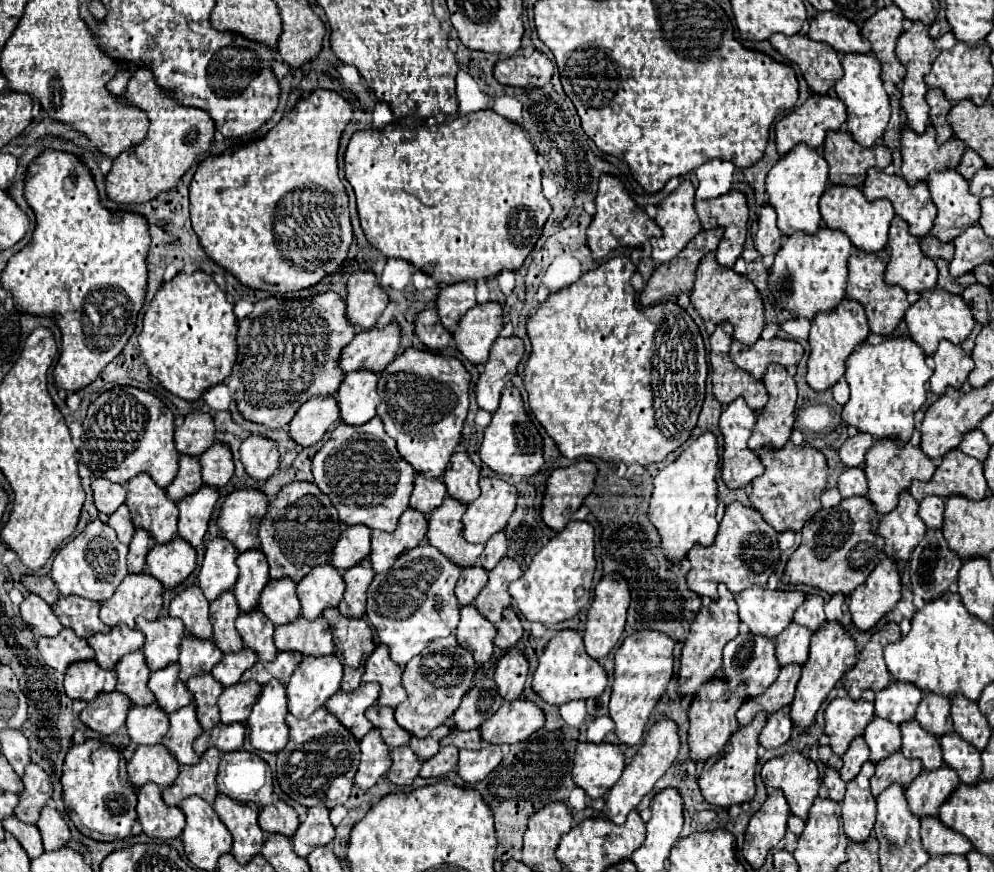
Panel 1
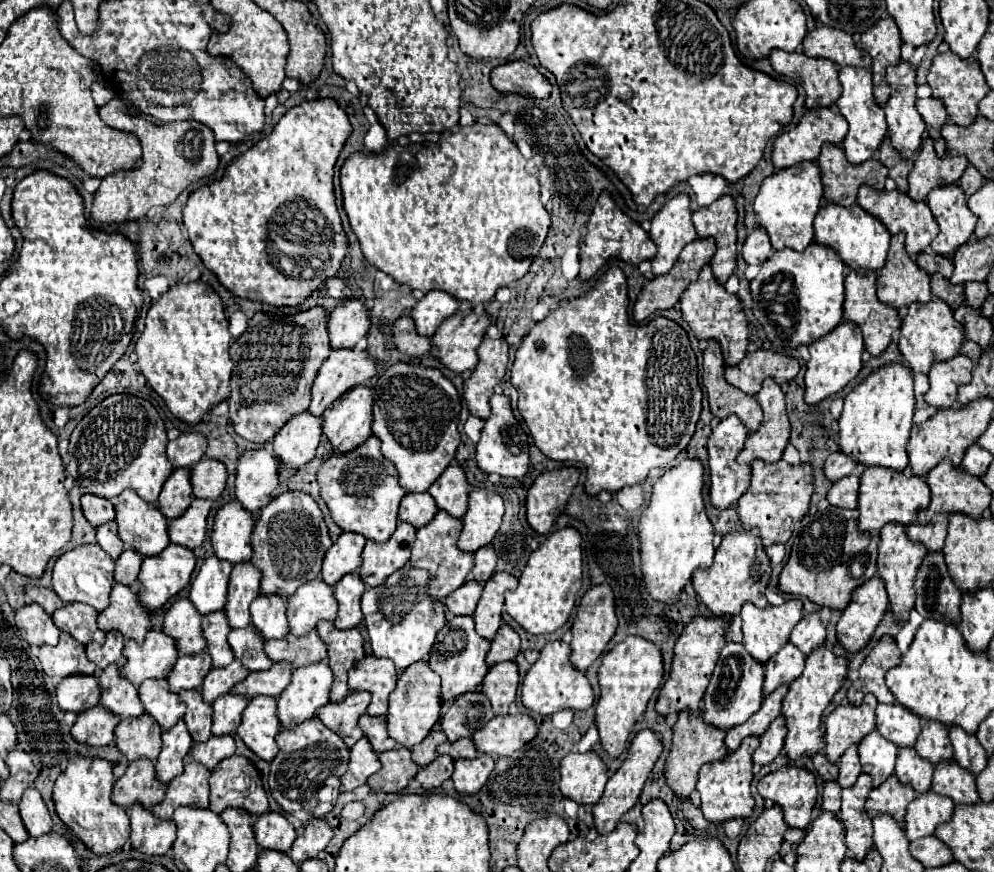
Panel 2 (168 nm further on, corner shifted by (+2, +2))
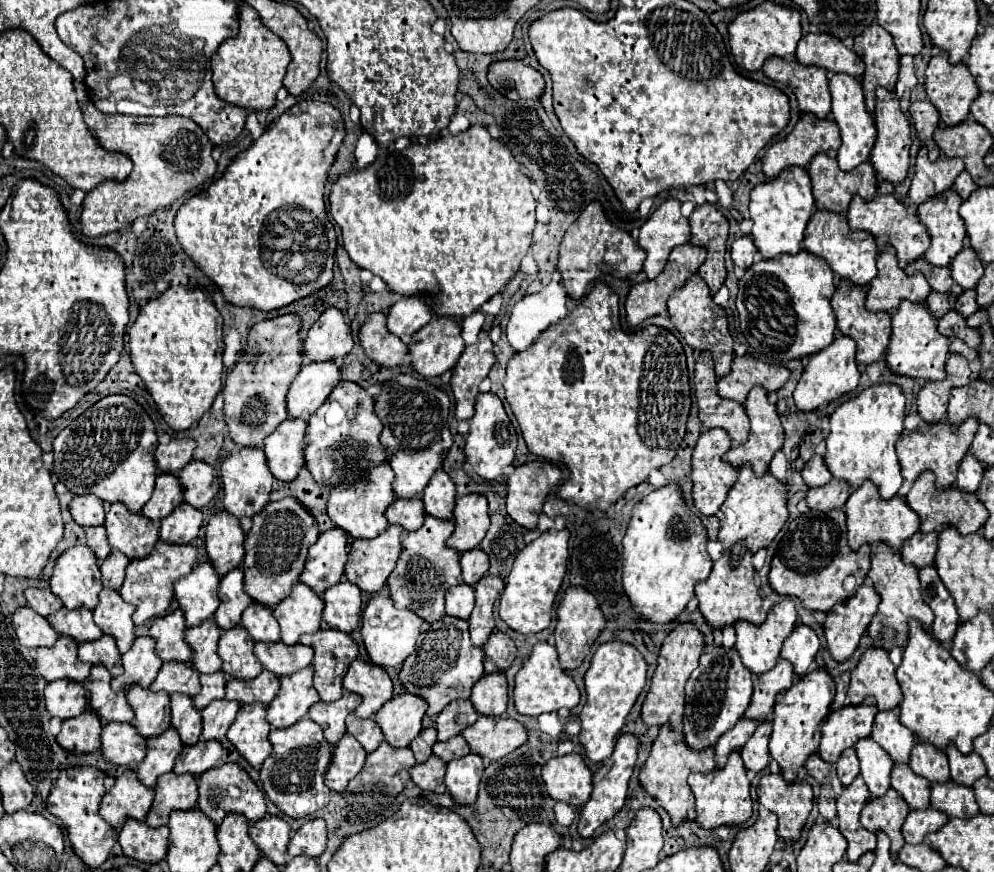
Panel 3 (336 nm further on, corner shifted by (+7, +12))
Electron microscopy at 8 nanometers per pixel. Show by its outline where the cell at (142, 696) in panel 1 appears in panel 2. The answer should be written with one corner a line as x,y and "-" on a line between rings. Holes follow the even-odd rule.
110,664
110,668
102,670
100,686
102,686
100,704
106,706
116,716
134,718
144,712
142,702
138,700
138,688
134,688
130,680
122,678
122,672
116,664

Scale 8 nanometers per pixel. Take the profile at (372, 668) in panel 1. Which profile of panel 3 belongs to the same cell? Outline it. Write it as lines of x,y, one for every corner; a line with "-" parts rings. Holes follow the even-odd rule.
359,658
349,666
343,678
343,688
363,698
359,708
355,710
357,718
371,718
393,696
389,674
381,666

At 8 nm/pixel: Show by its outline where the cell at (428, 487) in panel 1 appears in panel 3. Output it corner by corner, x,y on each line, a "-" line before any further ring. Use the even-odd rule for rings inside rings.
411,498
411,500
395,500
387,512
385,512
389,524
397,524
407,532
415,532
423,526
425,512
423,512
423,502
421,498

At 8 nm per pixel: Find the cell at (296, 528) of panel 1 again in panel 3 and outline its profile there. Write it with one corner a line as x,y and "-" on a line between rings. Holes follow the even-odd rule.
283,498
279,502
267,504
259,516
253,518
253,528
245,538
245,558
243,558
243,584
245,592
263,606
277,606
289,596
289,590
303,572
309,546
319,538
319,528
313,516
295,500

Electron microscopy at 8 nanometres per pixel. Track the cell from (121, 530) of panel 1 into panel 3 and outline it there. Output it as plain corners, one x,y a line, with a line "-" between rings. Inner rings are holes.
93,526
93,528
87,528
87,546
93,550
95,558
99,558
99,562
111,552
109,544
107,544
107,530
105,526

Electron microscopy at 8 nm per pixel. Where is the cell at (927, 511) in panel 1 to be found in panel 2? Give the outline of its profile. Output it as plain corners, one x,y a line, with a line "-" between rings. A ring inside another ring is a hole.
938,514
928,524
918,524
918,522
910,524
910,528
906,528
906,534
910,540
922,542
928,550
942,550
946,528
948,528
948,516

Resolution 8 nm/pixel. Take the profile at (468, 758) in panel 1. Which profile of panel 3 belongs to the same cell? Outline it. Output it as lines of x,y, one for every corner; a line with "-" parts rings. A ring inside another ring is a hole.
467,754
447,764
445,786
457,804
471,806
471,802
477,800
483,770
483,760
477,754

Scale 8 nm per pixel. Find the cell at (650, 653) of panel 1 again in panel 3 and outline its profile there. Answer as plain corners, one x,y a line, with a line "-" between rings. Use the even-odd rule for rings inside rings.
605,642
595,650
591,658
591,666
585,672
587,704
583,706
579,714
579,720
581,720
579,742
593,764
601,764
611,756
615,738
619,730
623,728
625,718
629,710
633,708
637,696
645,688
645,674
647,674
647,662
641,658
637,648
629,644

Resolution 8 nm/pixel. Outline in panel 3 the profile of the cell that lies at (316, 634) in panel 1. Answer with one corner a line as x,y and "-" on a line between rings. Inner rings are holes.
257,642
253,650
255,650
255,656
261,662
261,666
265,670
273,672
275,676
293,674
297,670
311,666
311,662
313,662
313,650
309,646
301,646
301,644
287,646
281,642
273,642
273,644

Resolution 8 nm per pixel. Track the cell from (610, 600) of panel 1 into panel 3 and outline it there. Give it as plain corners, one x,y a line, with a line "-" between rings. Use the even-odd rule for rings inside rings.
567,588
557,606
557,626
555,626
555,648
559,654
559,664
565,672
575,670
583,662
593,642
601,634
603,626
605,626
605,618
599,610
595,596
583,588

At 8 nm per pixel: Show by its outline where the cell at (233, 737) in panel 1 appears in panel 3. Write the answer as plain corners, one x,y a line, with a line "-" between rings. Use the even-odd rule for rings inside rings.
201,740
195,746
185,746
181,750
173,772
201,776
205,770
211,770
213,766
217,766
221,762
221,756
223,756
223,748
219,742
215,742
215,740
203,742

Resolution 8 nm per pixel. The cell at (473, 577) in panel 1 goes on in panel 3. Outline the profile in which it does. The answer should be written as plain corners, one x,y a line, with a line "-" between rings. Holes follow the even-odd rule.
457,584
445,594
445,614
467,620
475,604
473,588
467,584

